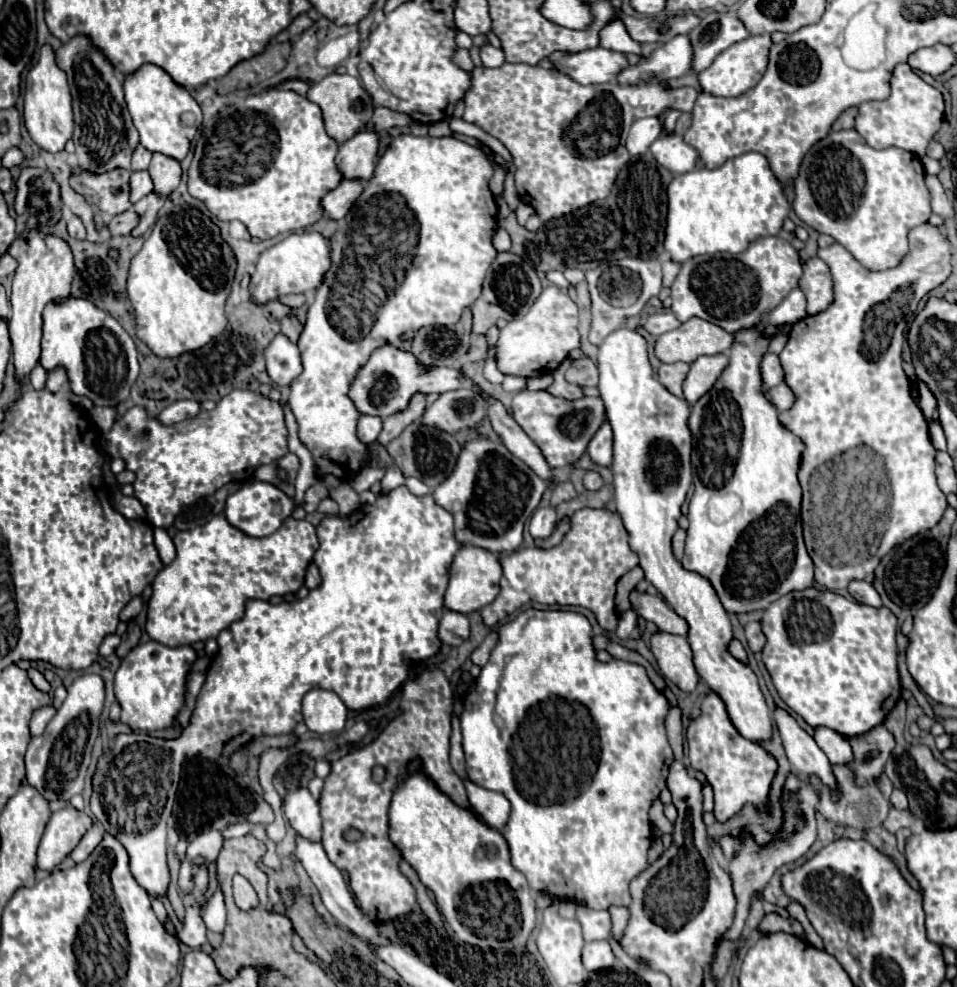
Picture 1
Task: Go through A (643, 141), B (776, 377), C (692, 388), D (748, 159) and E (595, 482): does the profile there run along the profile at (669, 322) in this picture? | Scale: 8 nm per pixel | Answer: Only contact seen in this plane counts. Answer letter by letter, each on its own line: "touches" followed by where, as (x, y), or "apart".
A: apart
B: apart
C: apart
D: apart
E: apart

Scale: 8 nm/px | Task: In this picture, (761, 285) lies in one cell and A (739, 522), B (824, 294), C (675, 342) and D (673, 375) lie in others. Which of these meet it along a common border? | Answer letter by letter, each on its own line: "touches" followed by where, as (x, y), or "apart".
A: touches (749, 327)
B: touches (800, 276)
C: touches (709, 321)
D: apart

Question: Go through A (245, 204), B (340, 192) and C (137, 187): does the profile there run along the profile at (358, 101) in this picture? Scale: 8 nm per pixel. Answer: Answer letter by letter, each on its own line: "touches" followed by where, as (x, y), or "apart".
A: touches (322, 119)
B: apart
C: apart

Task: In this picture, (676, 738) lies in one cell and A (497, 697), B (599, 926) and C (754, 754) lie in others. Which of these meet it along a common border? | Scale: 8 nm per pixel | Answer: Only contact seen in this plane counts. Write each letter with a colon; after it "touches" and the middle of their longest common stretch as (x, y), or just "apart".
A: touches (667, 735)
B: apart
C: touches (685, 742)

